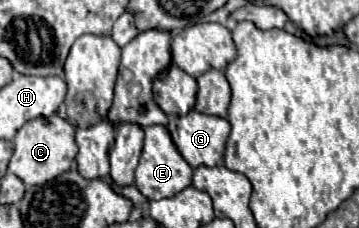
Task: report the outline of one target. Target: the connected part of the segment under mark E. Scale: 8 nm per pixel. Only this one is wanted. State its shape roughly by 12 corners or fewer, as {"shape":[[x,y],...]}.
{"shape":[[165,126],[145,128],[135,186],[163,200],[191,186],[193,168]]}

